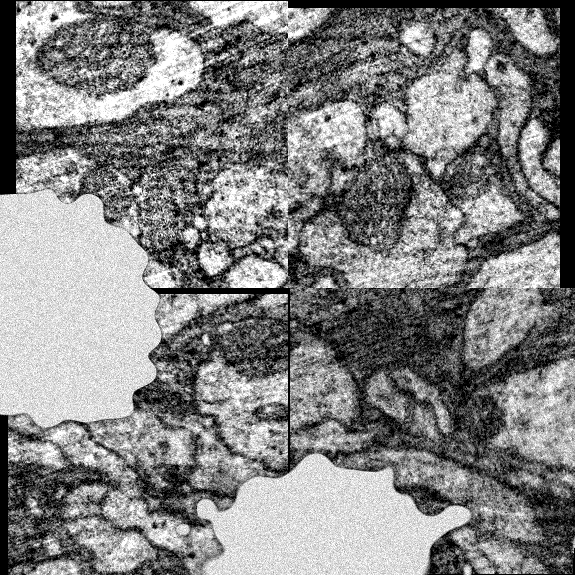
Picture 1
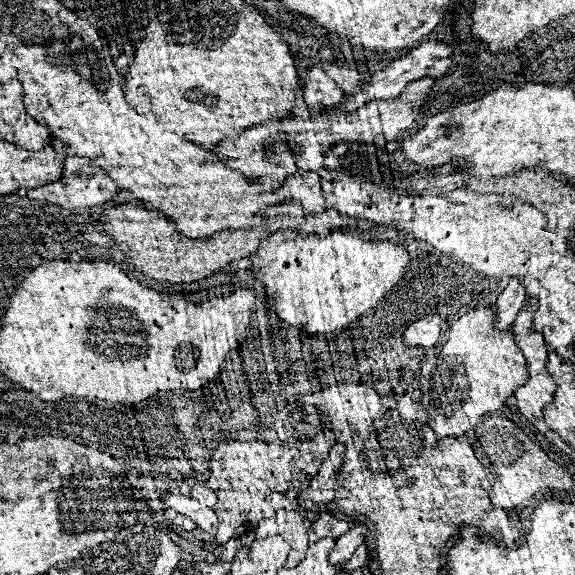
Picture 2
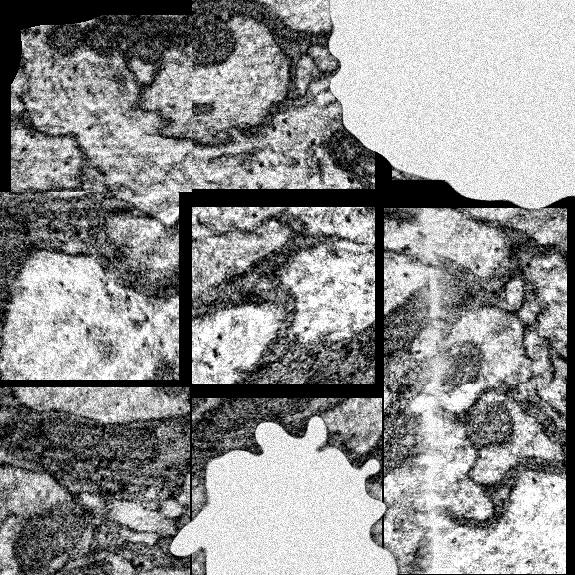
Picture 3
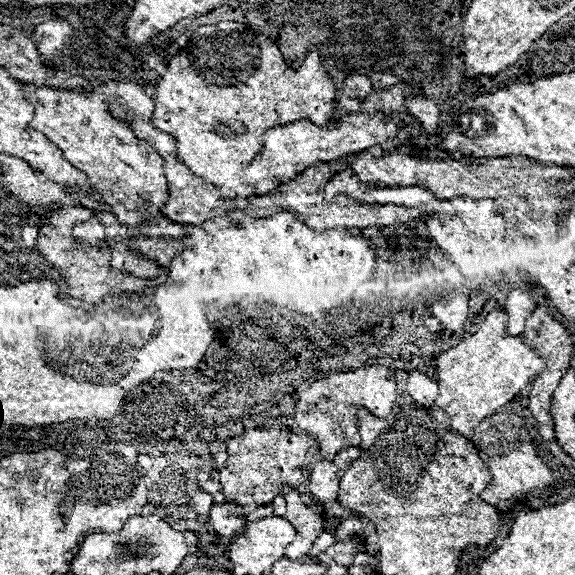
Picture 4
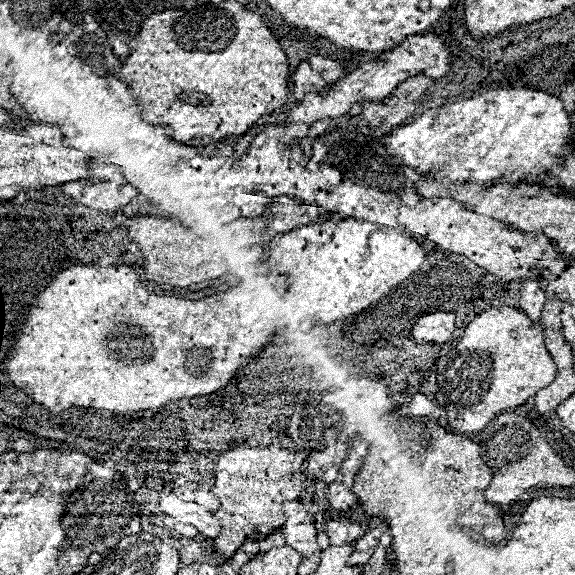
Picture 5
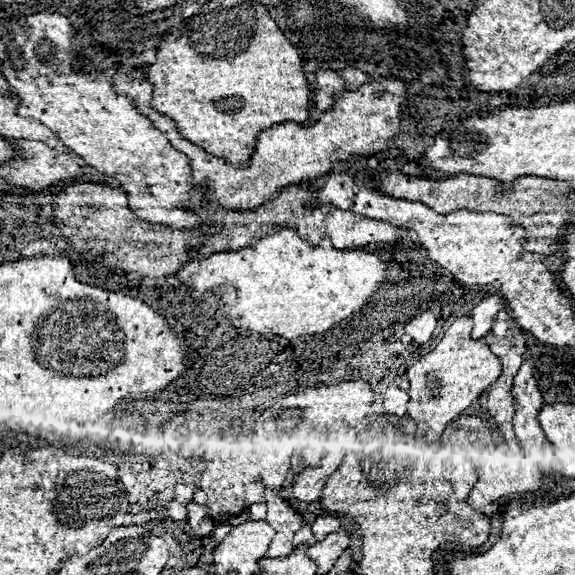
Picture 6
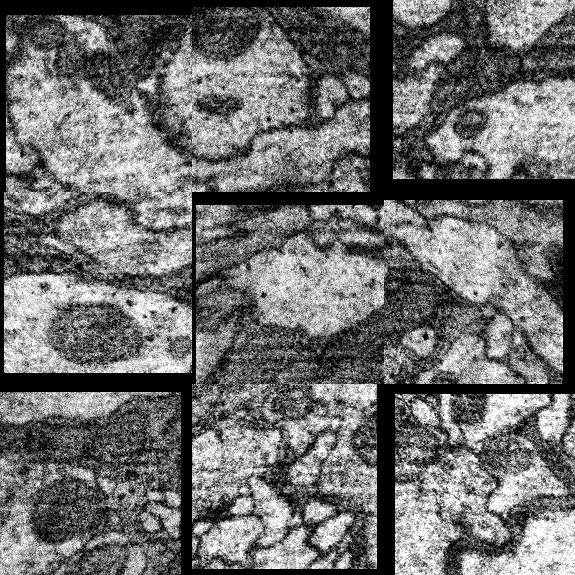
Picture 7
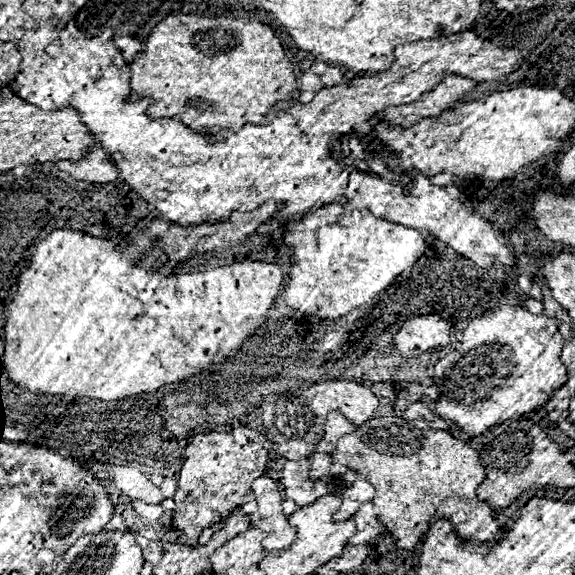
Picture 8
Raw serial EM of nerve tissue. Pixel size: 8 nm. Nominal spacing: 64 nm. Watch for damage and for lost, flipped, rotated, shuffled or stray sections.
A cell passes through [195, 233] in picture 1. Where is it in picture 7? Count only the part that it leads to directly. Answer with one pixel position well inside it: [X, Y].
[152, 524]

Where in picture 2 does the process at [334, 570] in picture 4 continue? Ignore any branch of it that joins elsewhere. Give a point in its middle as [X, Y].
[350, 541]

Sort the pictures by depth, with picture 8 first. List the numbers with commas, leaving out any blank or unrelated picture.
8, 3, 5, 2, 7, 6, 4, 1

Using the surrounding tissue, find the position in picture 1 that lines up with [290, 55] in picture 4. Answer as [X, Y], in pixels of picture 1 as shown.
[317, 334]

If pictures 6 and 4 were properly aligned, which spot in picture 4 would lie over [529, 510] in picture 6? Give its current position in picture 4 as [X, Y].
[543, 503]

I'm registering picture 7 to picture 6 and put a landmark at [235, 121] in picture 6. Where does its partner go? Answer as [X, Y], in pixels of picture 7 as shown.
[235, 124]

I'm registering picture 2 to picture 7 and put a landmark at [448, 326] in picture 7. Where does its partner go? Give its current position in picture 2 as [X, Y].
[455, 308]

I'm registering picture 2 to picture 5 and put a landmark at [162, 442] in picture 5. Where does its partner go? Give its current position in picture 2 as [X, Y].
[153, 434]

